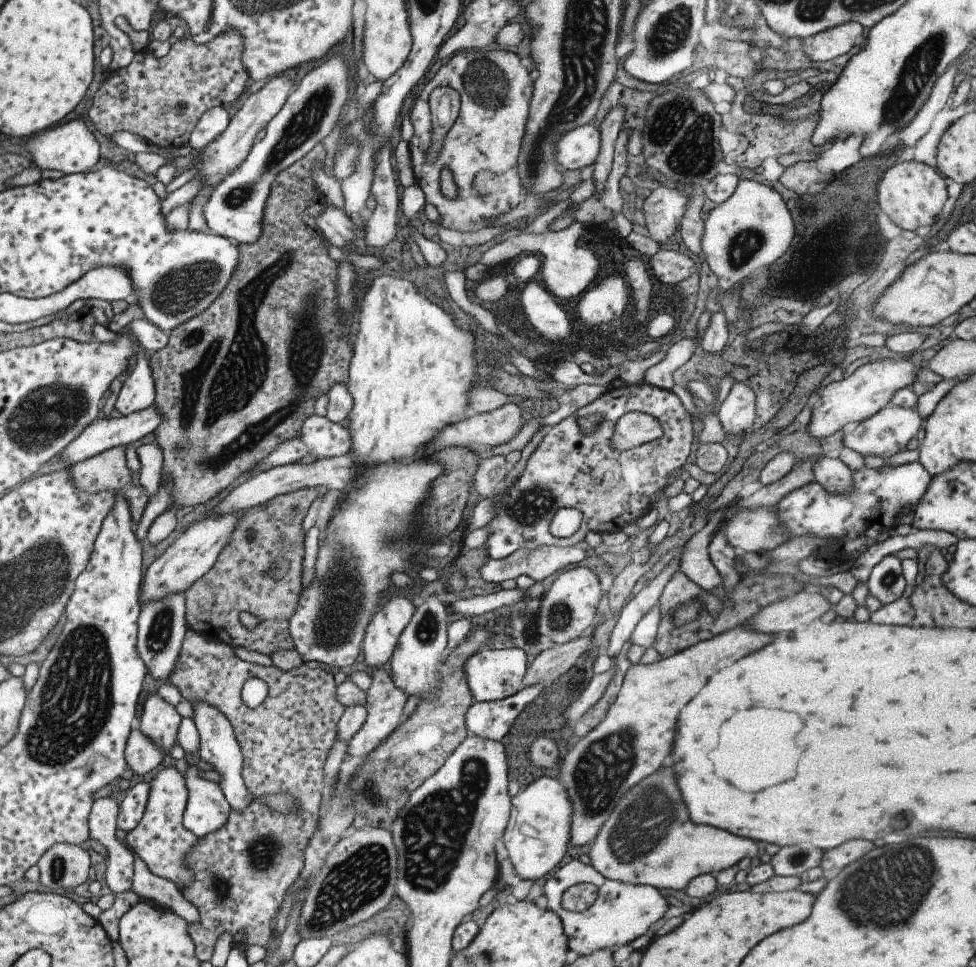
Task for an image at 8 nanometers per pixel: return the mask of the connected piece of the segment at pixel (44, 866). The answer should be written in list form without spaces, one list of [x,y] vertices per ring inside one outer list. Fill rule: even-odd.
[[[57,843],[50,846],[36,864],[40,872],[39,881],[46,888],[50,888],[52,893],[66,893],[66,890],[84,884],[88,880],[91,868],[88,852],[79,845],[71,843]]]

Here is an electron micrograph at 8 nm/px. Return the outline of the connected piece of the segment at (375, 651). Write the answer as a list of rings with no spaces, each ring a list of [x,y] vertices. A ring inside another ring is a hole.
[[[398,596],[394,597],[384,607],[378,608],[377,613],[366,629],[362,646],[366,665],[370,669],[386,667],[386,664],[391,661],[398,639],[410,622],[414,611],[415,606],[410,600]]]

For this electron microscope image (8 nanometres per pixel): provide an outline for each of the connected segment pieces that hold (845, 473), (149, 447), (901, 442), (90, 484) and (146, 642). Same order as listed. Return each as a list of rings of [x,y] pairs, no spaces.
[[[820,456],[812,470],[814,481],[818,482],[828,492],[846,494],[852,488],[853,471],[843,464],[839,458]]]
[[[151,441],[137,448],[136,453],[142,466],[138,480],[146,489],[147,496],[154,496],[162,480],[164,454]]]
[[[888,404],[885,408],[874,414],[870,419],[860,422],[855,430],[844,434],[844,446],[864,456],[880,456],[885,460],[900,450],[904,450],[912,438],[917,436],[919,430],[925,426],[923,418],[917,408],[901,408]]]
[[[124,446],[110,448],[98,456],[67,468],[72,484],[82,492],[124,491],[131,486],[130,466]]]
[[[184,592],[168,594],[156,602],[141,607],[138,620],[138,654],[146,664],[148,674],[158,682],[168,682],[168,676],[174,672],[182,642],[186,635],[186,596]]]

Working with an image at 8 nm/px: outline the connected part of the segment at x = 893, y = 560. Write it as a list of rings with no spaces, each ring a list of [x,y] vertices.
[[[894,554],[882,558],[867,581],[870,595],[882,604],[891,604],[902,597],[907,586],[902,573],[901,560]]]

